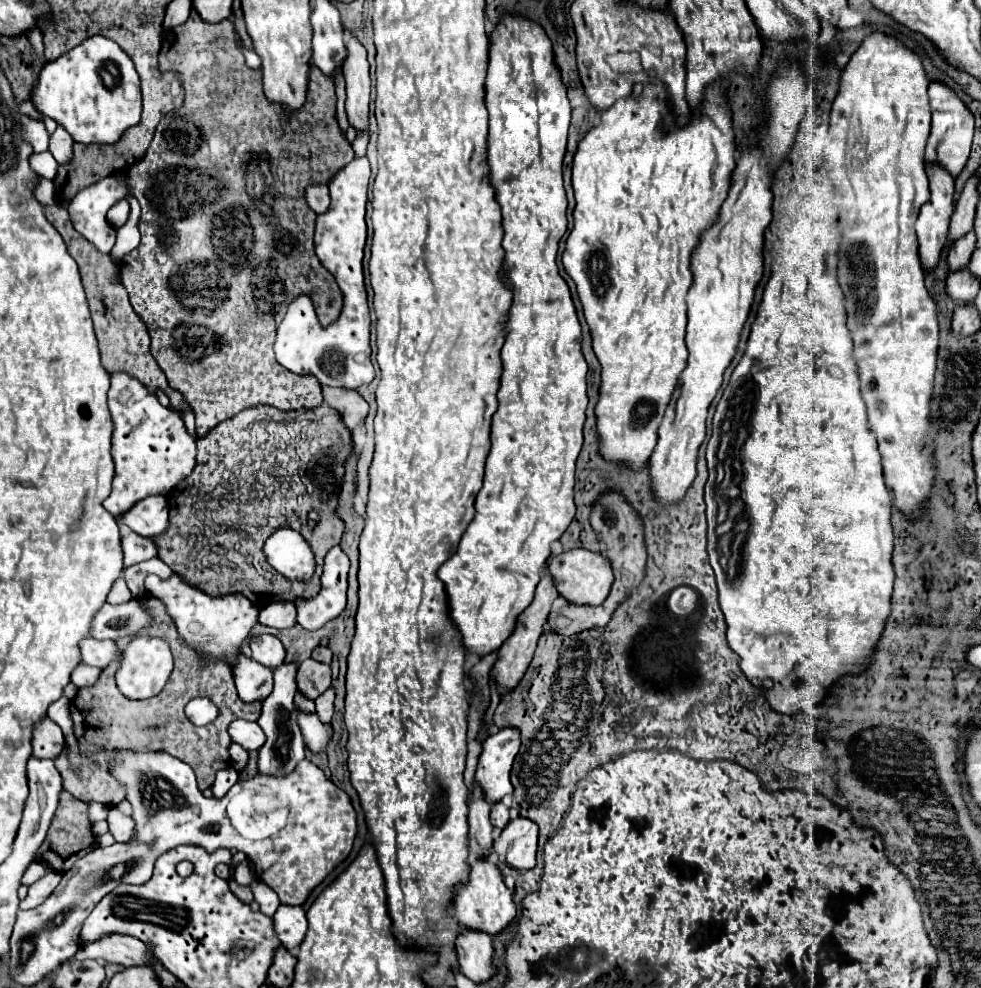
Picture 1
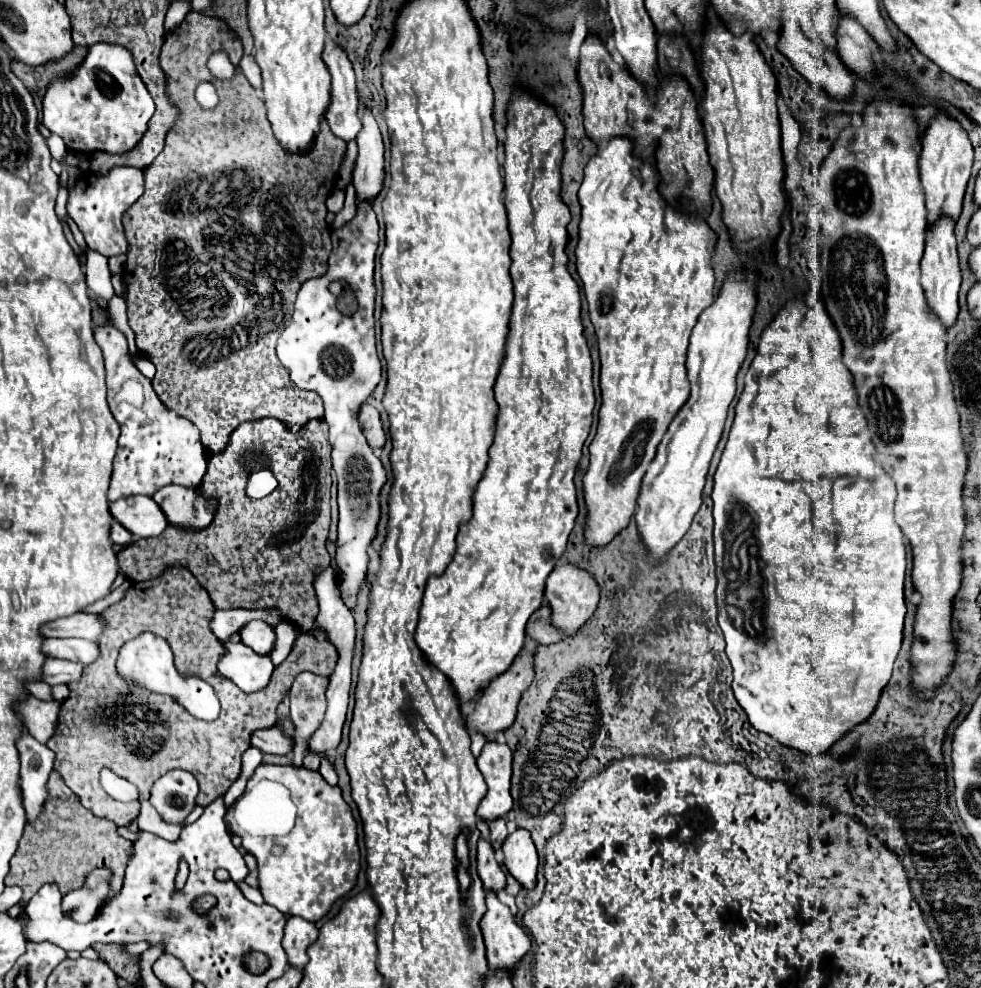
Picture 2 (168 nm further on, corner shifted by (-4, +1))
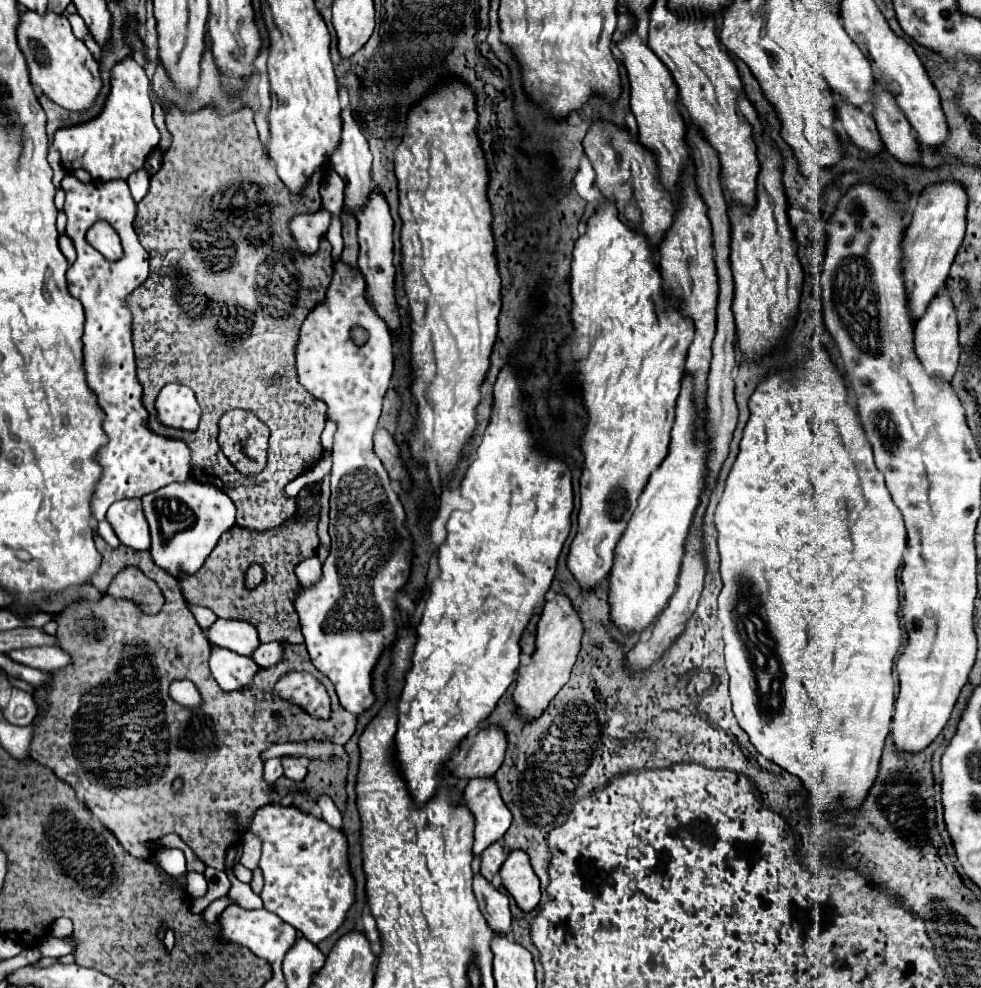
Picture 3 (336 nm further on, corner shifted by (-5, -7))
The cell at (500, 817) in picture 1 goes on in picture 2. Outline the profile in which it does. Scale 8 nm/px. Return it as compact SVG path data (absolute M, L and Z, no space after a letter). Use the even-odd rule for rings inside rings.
M504 818L492 820L492 822L490 822L490 842L492 842L492 846L494 846L496 850L502 846L502 842L506 840L506 836L508 836L506 820L504 820Z

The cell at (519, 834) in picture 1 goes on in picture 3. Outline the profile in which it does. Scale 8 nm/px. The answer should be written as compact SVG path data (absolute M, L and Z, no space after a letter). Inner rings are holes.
M515 850L509 854L501 866L501 882L523 912L531 912L539 904L539 878L533 872L525 852Z

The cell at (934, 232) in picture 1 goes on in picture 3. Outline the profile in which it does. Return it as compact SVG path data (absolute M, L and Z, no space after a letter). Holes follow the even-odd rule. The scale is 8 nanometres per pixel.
M945 288L939 290L939 294L929 304L927 312L923 314L923 318L915 326L915 356L919 358L919 362L923 364L923 368L931 376L937 376L937 378L941 378L945 382L951 382L951 378L955 376L957 362L959 362L957 316L955 316L953 302L951 302L951 298L949 298Z

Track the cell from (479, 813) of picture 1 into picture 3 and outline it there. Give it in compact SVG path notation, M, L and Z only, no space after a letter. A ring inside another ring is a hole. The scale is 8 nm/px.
M481 874L473 880L473 892L479 902L479 910L487 918L493 934L509 934L511 932L511 912L509 912L509 898L501 894L493 884L489 884Z

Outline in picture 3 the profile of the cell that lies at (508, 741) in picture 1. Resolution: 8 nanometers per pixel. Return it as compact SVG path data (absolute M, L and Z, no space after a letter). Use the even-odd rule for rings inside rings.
M493 778L469 780L463 798L467 798L467 808L475 818L473 856L481 856L487 846L503 838L511 826L511 812L499 798L499 788Z

